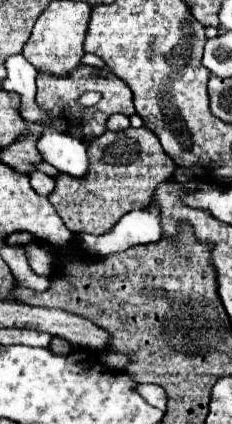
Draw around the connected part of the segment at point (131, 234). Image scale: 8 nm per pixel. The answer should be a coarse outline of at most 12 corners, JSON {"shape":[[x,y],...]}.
{"shape":[[158,209],[126,213],[104,235],[78,235],[94,257],[160,239]]}

